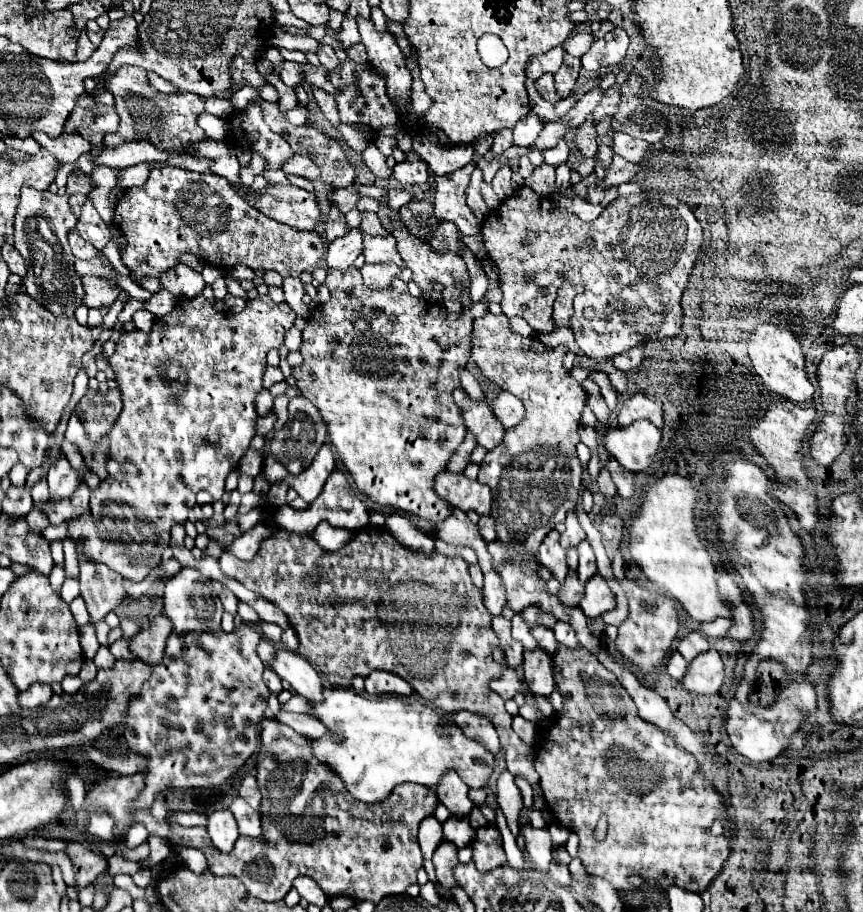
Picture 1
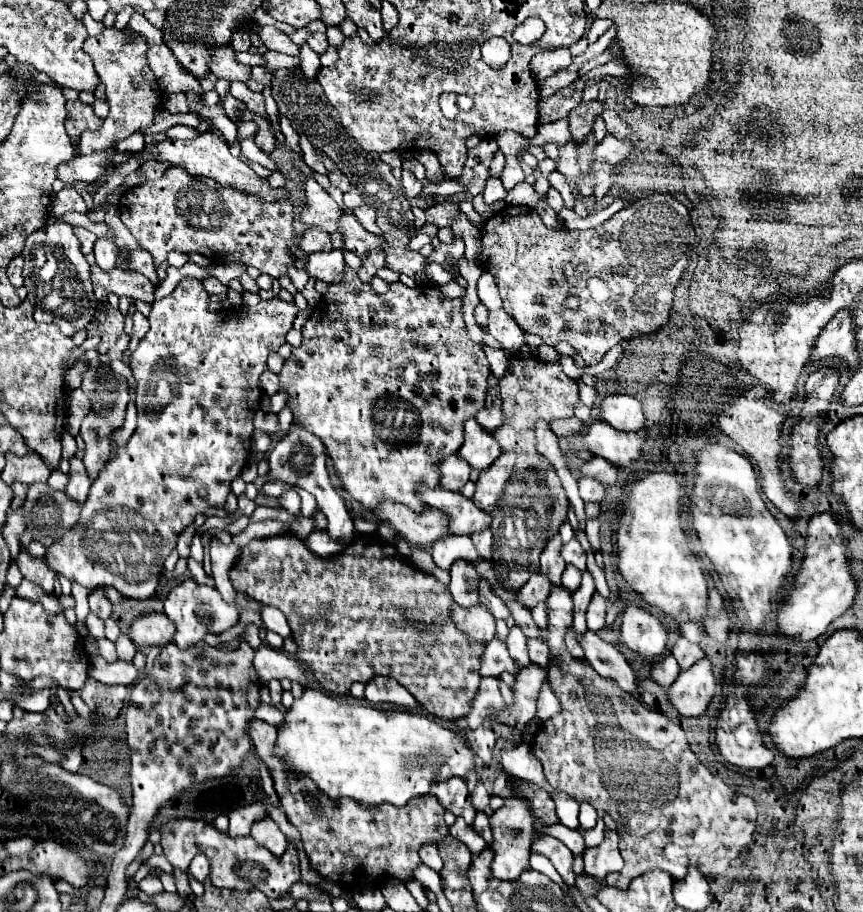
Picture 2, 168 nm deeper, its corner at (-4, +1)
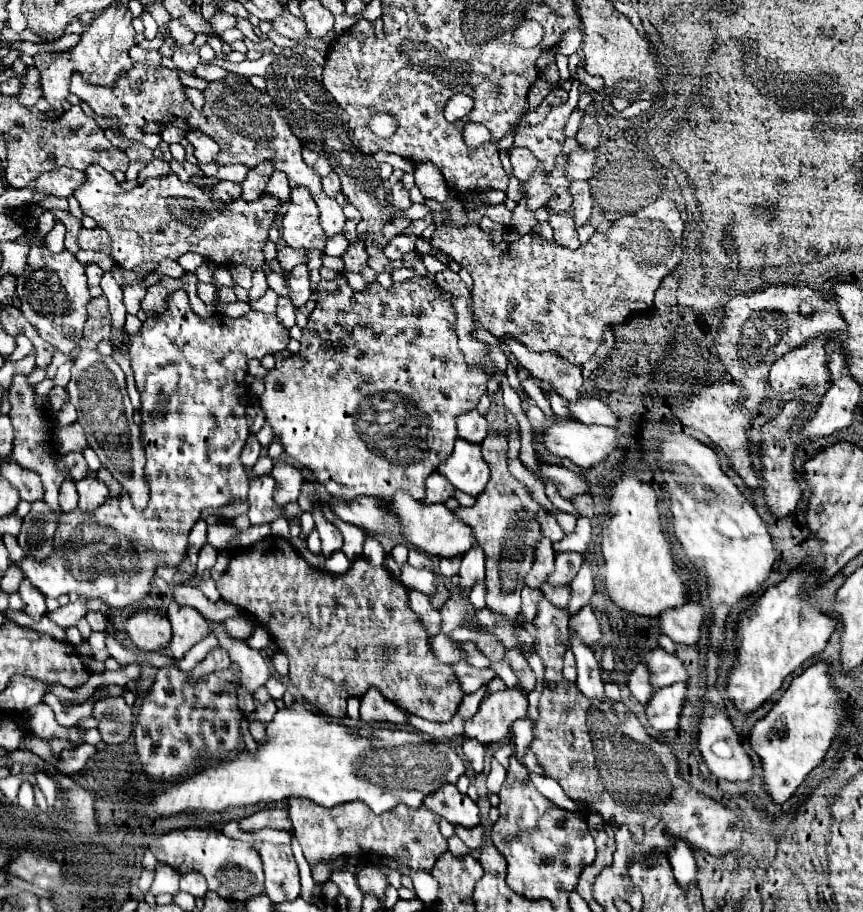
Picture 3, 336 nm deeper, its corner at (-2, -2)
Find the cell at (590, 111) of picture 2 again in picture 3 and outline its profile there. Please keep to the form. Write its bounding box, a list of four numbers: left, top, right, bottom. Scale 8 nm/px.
[507,103,571,171]

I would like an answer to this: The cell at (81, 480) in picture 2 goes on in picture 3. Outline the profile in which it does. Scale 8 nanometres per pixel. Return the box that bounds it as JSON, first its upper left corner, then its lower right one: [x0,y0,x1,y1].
[75,475,109,511]

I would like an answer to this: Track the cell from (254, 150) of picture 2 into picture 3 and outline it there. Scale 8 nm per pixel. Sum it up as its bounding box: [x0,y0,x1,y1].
[281,187,327,251]

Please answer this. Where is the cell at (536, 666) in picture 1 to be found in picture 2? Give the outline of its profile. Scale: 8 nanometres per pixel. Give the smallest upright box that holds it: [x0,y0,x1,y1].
[495,664,547,730]

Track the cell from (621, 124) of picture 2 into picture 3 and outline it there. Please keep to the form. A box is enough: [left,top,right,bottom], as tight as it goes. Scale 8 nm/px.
[577,121,601,149]

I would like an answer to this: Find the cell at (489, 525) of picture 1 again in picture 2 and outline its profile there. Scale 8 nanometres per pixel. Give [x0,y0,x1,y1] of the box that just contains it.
[471,530,493,560]

